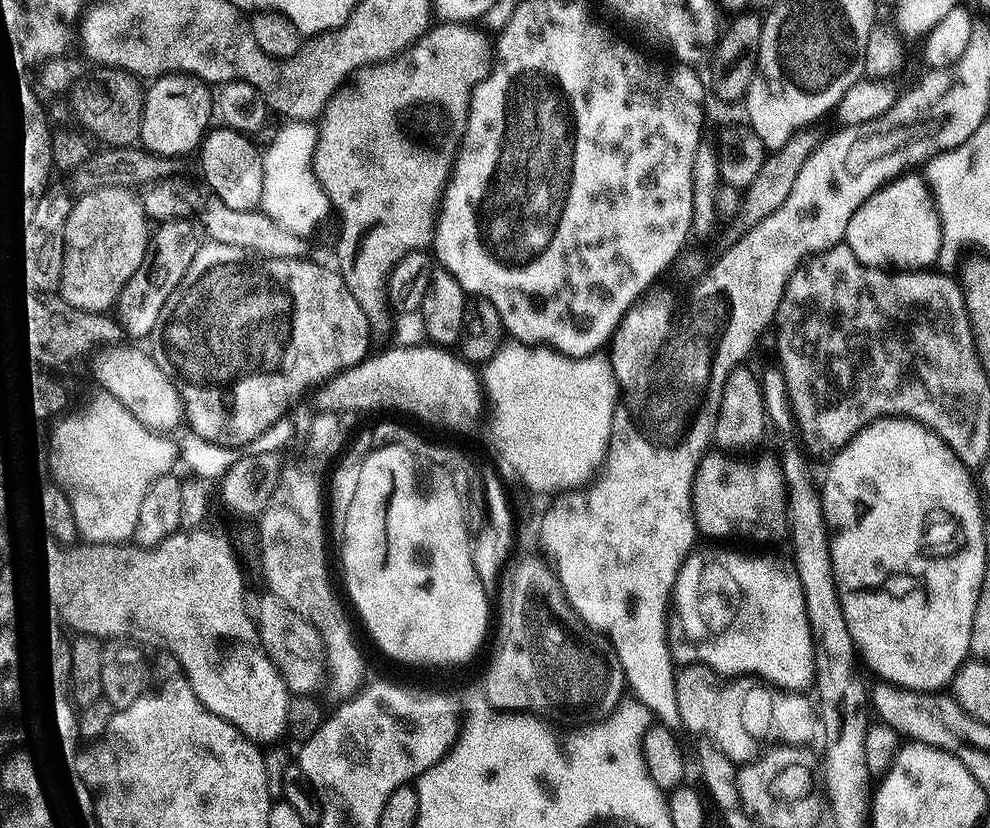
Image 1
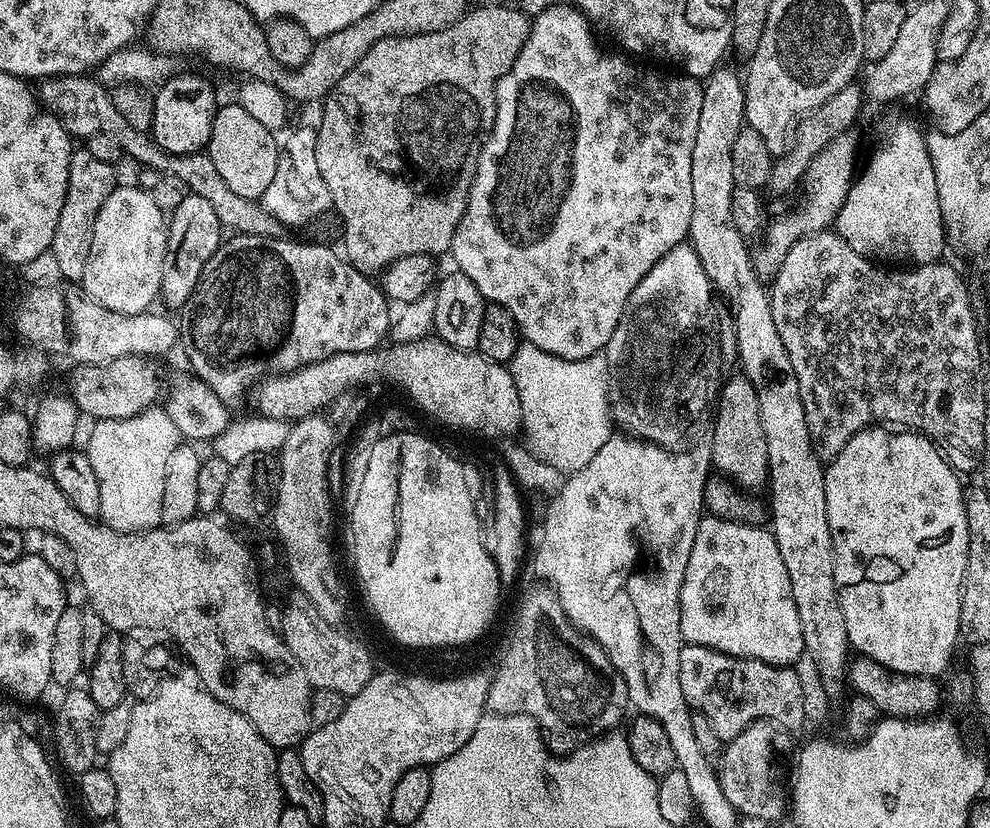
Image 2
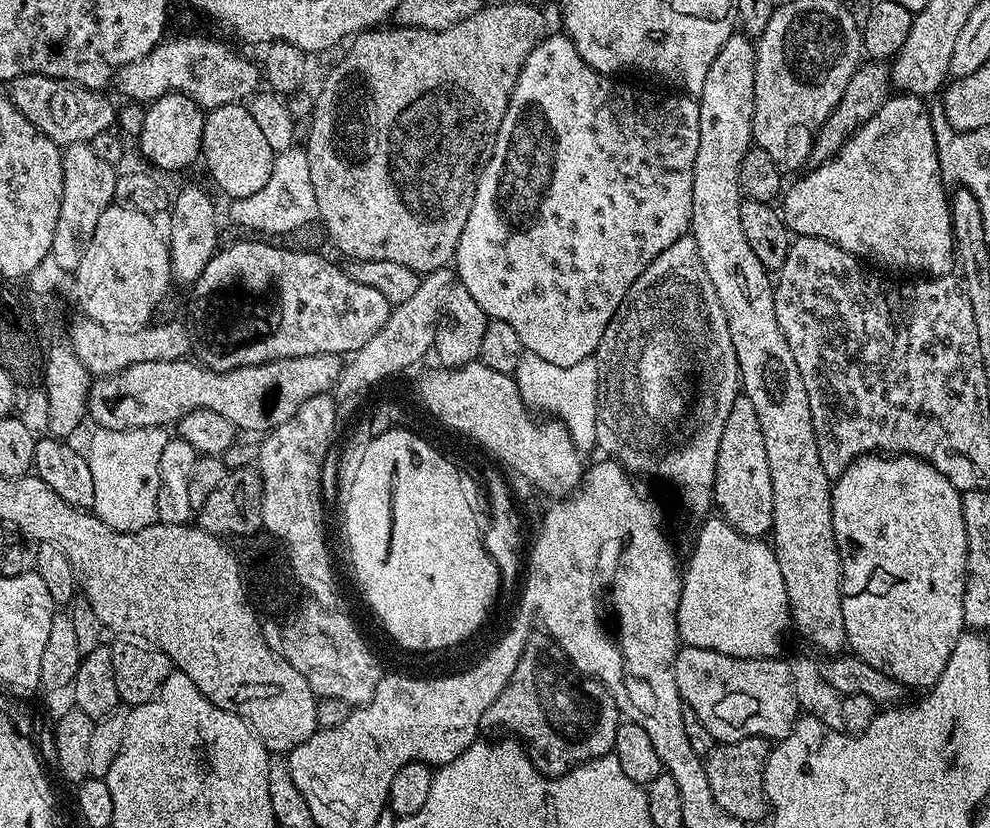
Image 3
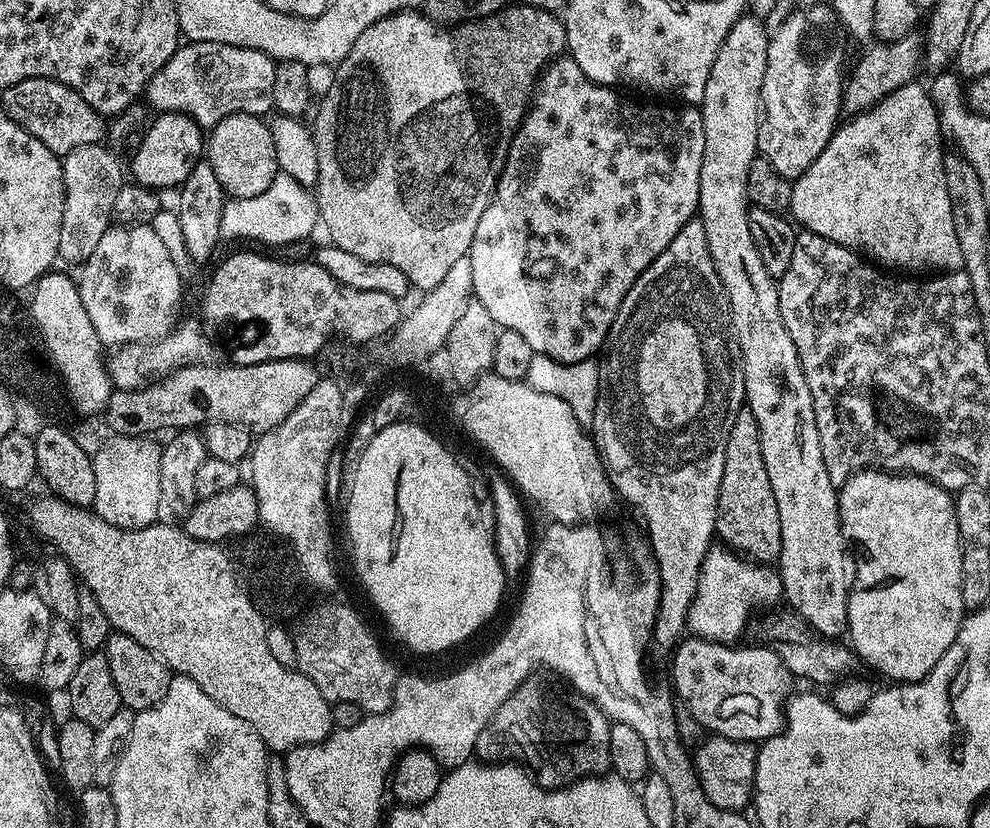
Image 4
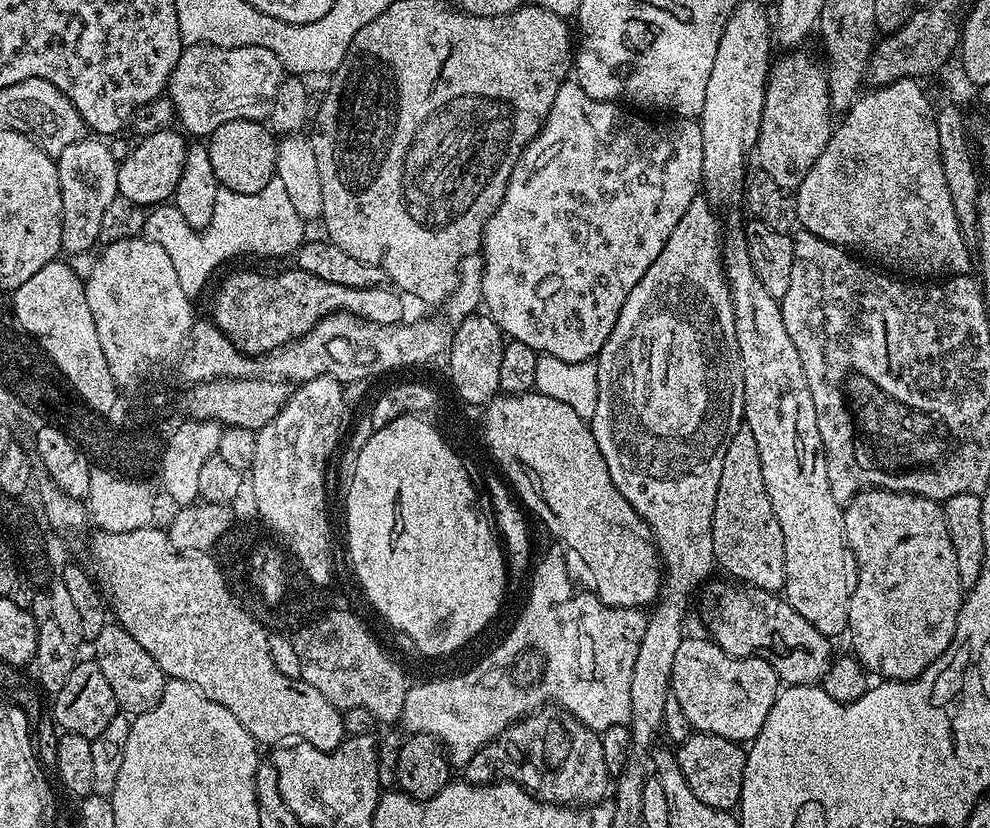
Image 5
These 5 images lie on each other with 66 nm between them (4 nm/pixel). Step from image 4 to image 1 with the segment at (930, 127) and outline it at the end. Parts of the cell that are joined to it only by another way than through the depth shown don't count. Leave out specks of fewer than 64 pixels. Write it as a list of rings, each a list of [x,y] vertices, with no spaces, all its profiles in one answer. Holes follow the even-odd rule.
[[[918,174],[912,181],[897,179],[871,193],[854,210],[843,243],[863,264],[875,268],[891,266],[896,270],[928,270],[939,255],[940,220],[925,177]]]

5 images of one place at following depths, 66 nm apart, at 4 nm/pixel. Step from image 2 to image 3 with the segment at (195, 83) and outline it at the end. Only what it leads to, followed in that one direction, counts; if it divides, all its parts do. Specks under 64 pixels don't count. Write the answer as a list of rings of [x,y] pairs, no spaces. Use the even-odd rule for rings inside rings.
[[[171,92],[158,100],[151,101],[144,109],[144,121],[138,137],[140,150],[153,164],[151,167],[161,173],[180,172],[183,168],[190,167],[195,160],[197,163],[202,156],[205,115],[205,109],[181,92]]]

